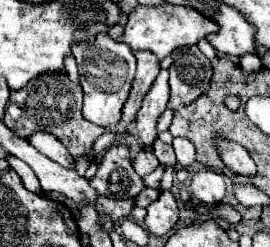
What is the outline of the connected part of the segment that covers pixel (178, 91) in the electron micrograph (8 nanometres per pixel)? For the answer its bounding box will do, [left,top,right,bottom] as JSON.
[169,47,211,111]

